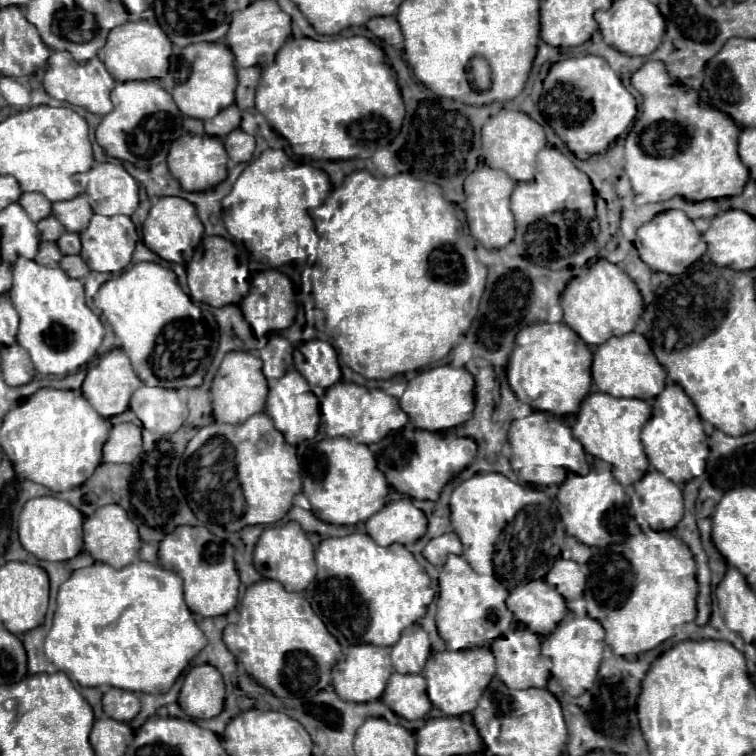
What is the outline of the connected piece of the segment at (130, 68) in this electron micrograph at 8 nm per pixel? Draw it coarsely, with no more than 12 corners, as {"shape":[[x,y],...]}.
{"shape":[[158,24],[108,34],[104,64],[120,82],[162,78],[172,42]]}

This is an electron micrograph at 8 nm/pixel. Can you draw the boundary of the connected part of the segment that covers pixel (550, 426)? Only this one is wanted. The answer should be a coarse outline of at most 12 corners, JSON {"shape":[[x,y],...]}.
{"shape":[[548,412],[514,420],[520,482],[562,484],[590,470],[570,428]]}

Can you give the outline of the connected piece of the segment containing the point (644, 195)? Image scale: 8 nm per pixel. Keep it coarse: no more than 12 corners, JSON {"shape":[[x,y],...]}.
{"shape":[[648,60],[624,142],[634,204],[738,196],[740,126]]}

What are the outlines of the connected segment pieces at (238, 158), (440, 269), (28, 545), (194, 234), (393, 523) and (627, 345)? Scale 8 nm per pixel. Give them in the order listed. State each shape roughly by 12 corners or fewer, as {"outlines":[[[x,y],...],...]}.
{"outlines":[[[232,130],[222,138],[230,160],[250,162],[254,136]],[[348,174],[302,272],[340,362],[446,358],[488,270],[434,182]],[[54,496],[32,498],[20,544],[38,560],[82,550],[82,512]],[[156,198],[142,226],[162,260],[186,262],[204,228],[184,198]],[[410,498],[386,504],[364,530],[380,546],[412,544],[426,516]],[[638,332],[596,348],[600,392],[652,400],[666,372]]]}

